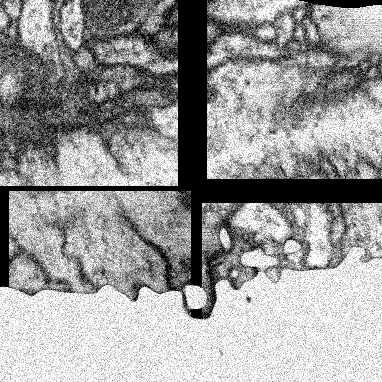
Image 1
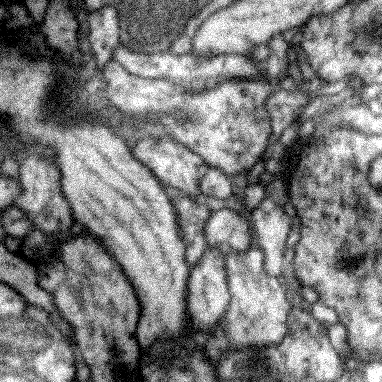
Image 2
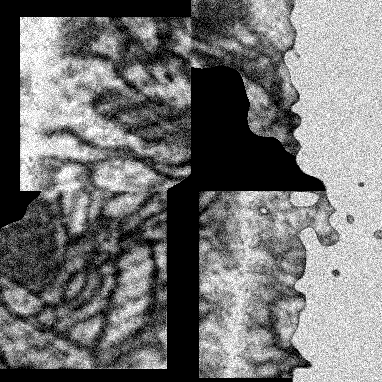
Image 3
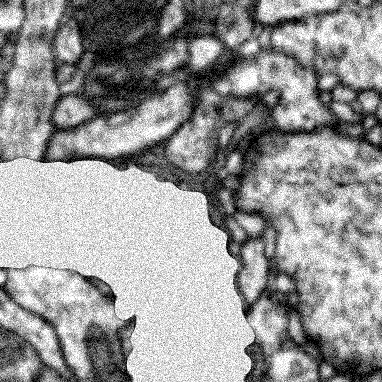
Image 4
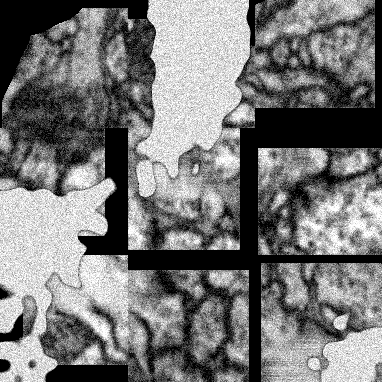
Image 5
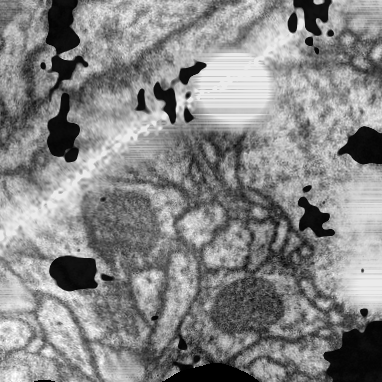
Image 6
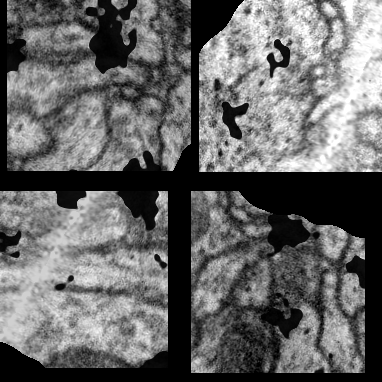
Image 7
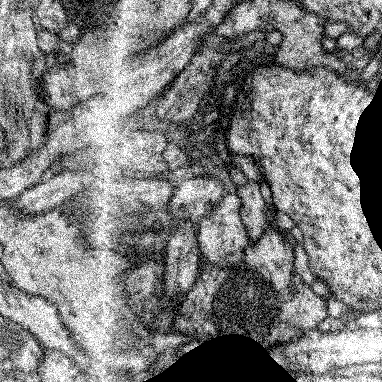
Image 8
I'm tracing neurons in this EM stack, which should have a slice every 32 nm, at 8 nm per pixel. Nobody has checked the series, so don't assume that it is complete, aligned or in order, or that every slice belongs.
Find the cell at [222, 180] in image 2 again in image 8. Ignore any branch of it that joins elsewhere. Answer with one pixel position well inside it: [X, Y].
[177, 159]

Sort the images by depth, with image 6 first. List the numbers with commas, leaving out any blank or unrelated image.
6, 7, 8, 4, 3, 5, 1, 2

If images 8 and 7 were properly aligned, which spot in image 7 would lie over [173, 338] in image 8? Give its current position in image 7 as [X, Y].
[246, 228]

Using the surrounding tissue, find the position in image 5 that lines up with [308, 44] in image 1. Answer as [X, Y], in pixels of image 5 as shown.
[305, 78]

